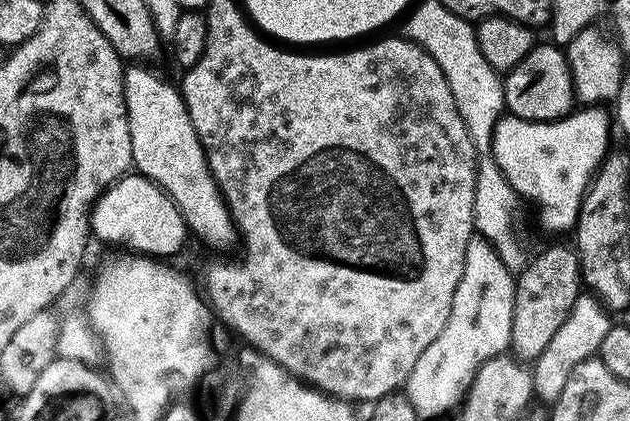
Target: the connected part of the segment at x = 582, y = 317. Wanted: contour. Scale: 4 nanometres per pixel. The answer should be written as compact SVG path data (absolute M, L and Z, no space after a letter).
M582 293L578 295L575 305L571 305L571 313L567 321L551 337L551 345L547 345L542 355L532 364L533 394L545 405L551 405L563 393L563 385L567 385L567 377L571 377L571 369L579 365L579 361L594 358L598 354L598 347L603 337L606 336L611 326L611 315L602 305L601 301L592 294Z

